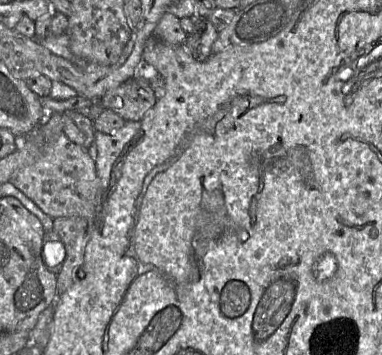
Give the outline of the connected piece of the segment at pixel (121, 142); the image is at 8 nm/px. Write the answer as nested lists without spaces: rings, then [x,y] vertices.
[[[126,121],[123,127],[112,134],[95,131],[94,142],[88,150],[94,157],[103,196],[110,184],[113,164],[121,155],[125,145],[139,131],[140,126],[136,124],[136,121]]]

